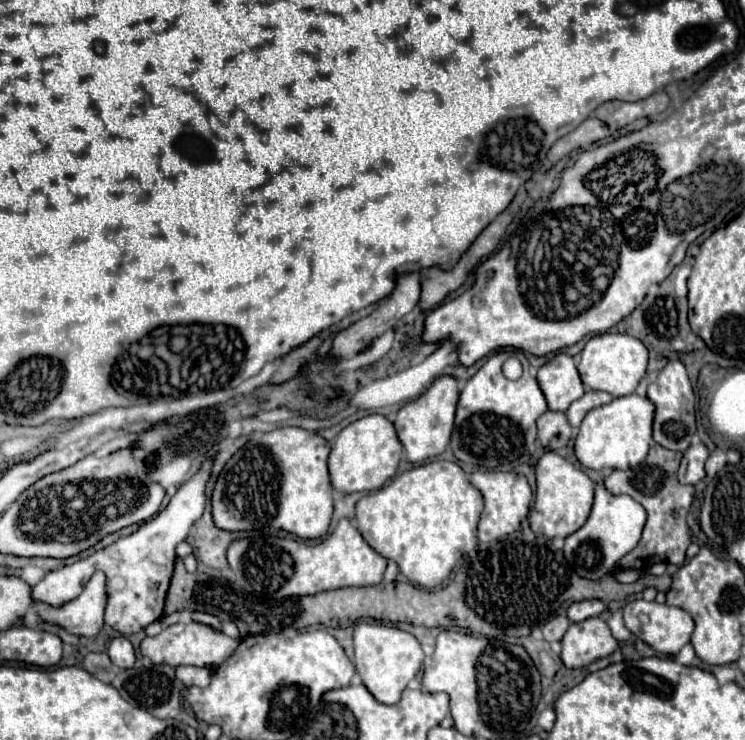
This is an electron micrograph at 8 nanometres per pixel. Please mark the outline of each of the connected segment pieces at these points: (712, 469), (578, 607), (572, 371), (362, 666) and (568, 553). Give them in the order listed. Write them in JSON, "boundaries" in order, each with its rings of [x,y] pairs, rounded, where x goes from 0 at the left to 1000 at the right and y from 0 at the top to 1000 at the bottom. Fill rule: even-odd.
{"boundaries":[[[[960,608],[960,611],[954,611],[954,616],[952,616],[952,622],[949,622],[949,627],[946,627],[946,638],[949,638],[949,643],[952,646],[957,646],[973,627],[979,627],[979,619],[976,619],[976,611],[970,611],[970,608]]],[[[780,811],[780,814],[769,814],[764,819],[761,832],[766,841],[783,841],[793,832],[804,832],[812,822],[815,822],[815,816],[809,811]]],[[[758,476],[745,478],[721,500],[721,516],[734,538],[737,554],[758,557],[766,543],[785,532],[785,522],[777,511],[774,495]]],[[[482,841],[477,846],[477,903],[493,927],[493,932],[514,951],[530,951],[538,943],[544,927],[560,914],[568,897],[568,878],[562,865],[530,846]]],[[[809,651],[799,654],[799,678],[796,678],[793,697],[774,719],[758,727],[756,746],[761,759],[777,778],[791,784],[801,784],[817,776],[826,759],[855,738],[866,711],[866,700],[868,700],[866,686],[860,686],[860,681],[855,681],[847,670],[839,668],[826,670],[812,659]]]]}

